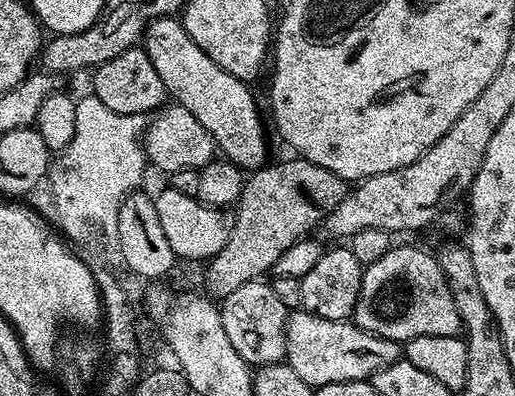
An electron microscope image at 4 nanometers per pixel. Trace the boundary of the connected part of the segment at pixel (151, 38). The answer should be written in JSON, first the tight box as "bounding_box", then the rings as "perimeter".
{"bounding_box":[144,16,267,171],"perimeter":[[[177,16],[157,17],[144,34],[144,48],[152,67],[164,79],[167,94],[177,104],[188,107],[192,115],[212,135],[217,152],[243,171],[261,169],[267,164],[266,129],[262,126],[262,113],[254,102],[249,84],[236,75],[228,75],[224,67],[212,63],[186,33]]]}

